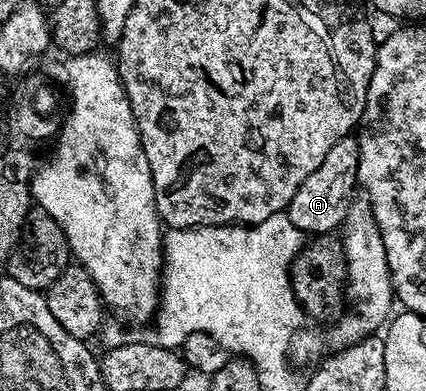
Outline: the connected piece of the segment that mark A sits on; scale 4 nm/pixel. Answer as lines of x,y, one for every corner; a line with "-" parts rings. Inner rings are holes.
352,136
338,140
338,144
334,144
334,148
326,152
322,164
318,164
318,168
314,168
314,172
310,172
306,180
302,180
298,192
294,192
289,200
286,213
290,224
294,224
294,228
303,230
308,236
339,231
344,219
348,217
348,208
354,198
352,189
355,191
358,186
356,173
359,163
359,141

